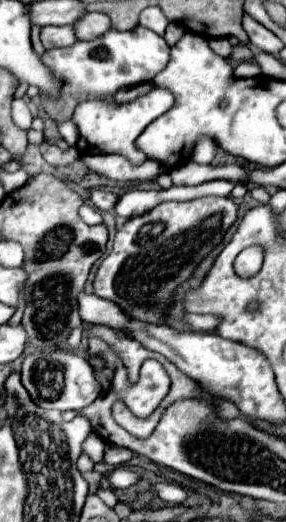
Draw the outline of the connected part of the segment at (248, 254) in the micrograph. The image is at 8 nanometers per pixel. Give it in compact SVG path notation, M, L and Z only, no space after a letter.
M250 246L242 250L234 262L234 270L240 278L252 278L260 272L264 258L264 251L260 246Z

